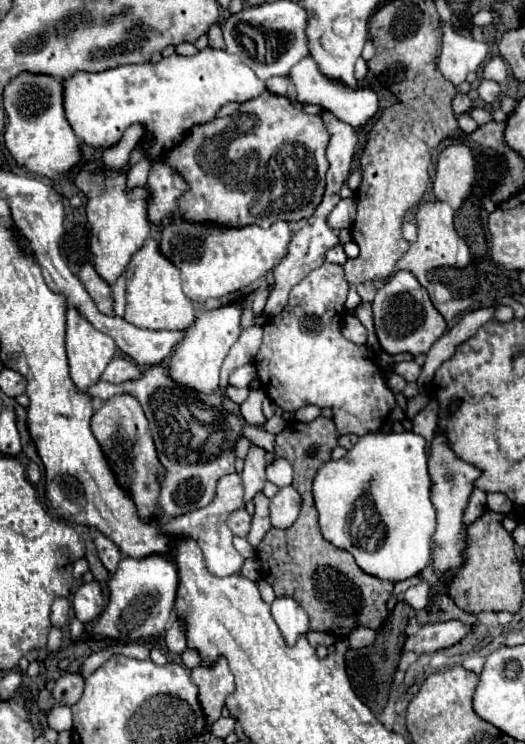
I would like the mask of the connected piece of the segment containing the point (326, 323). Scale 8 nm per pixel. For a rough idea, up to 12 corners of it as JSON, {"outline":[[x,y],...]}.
{"outline":[[323,263],[263,325],[255,367],[283,411],[339,435],[395,407],[371,349],[341,333],[343,267]]}

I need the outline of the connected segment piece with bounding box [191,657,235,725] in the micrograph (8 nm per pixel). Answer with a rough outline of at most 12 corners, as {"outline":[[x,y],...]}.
{"outline":[[221,657],[199,665],[191,681],[199,689],[205,723],[213,725],[233,693],[233,675]]}

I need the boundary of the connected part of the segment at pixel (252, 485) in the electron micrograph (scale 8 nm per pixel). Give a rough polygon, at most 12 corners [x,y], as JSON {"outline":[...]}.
{"outline":[[253,445],[241,473],[245,501],[265,485],[265,451]]}

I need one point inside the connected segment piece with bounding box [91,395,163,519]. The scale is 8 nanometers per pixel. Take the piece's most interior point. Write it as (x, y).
(120, 425)

